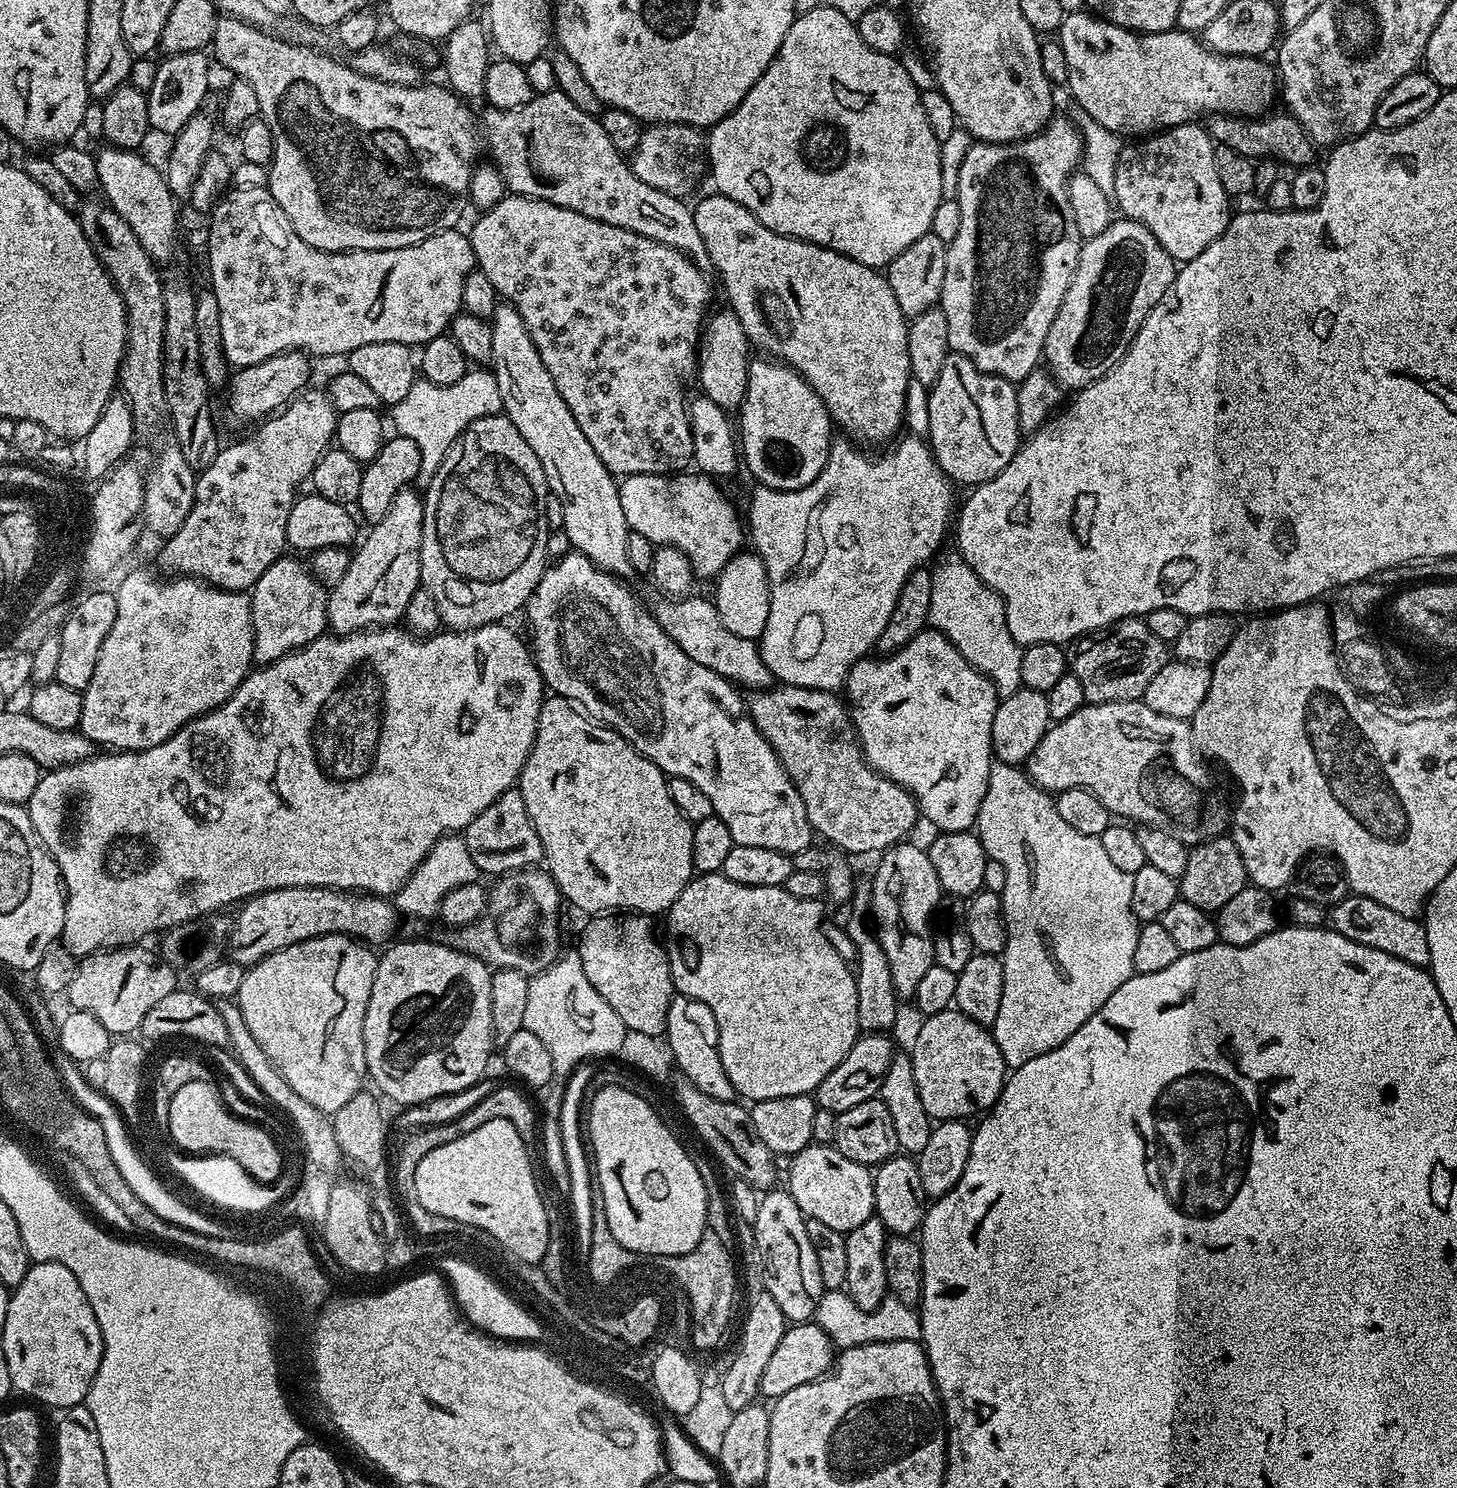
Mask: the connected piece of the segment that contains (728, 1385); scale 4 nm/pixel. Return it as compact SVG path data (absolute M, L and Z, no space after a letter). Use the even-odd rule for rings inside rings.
M766 1294L759 1295L753 1298L752 1305L749 1306L748 1313L744 1316L744 1329L740 1332L740 1349L735 1353L736 1365L723 1369L724 1407L729 1413L757 1403L762 1374L770 1362L770 1357L774 1355L778 1342L782 1342L782 1334L786 1327L782 1310L778 1310L778 1302L774 1302L774 1298L770 1298Z

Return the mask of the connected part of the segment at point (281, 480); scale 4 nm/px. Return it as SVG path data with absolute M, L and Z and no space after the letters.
M305 390L271 418L265 419L249 440L225 443L220 452L196 477L194 506L173 536L165 539L158 561L168 574L183 574L228 592L248 592L270 566L285 555L286 518L298 498L296 484L311 477L318 458L327 452L336 435L338 413L327 391Z

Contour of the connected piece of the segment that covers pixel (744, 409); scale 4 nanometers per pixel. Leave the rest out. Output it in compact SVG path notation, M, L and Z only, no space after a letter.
M775 358L760 359L764 360L753 359L748 365L748 381L746 382L744 402L738 409L738 415L740 415L740 424L738 420L738 447L742 453L742 464L745 469L748 467L749 470L752 471L753 478L756 479L756 482L763 485L763 487L782 490L783 492L786 490L802 490L802 486L810 486L810 482L814 482L818 478L818 474L822 474L822 470L826 466L834 439L832 418L829 416L826 406L822 402L822 398L818 398L818 394L814 389L788 364L782 364Z

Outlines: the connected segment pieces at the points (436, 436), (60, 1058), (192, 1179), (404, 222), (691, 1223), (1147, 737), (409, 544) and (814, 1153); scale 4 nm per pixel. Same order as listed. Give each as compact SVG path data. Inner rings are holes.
M469 370L454 386L438 386L434 382L417 378L410 386L410 394L402 398L392 409L395 431L406 438L414 438L422 454L419 479L427 482L434 478L442 458L450 446L475 420L483 416L497 415L503 409L502 394L498 394L496 377L488 370Z
M59 1053L55 1057L54 1063L59 1071L61 1080L63 1080L66 1085L67 1091L71 1096L73 1094L76 1098L75 1103L84 1111L92 1114L102 1126L103 1134L106 1137L106 1146L109 1147L110 1158L117 1164L118 1170L121 1171L122 1178L124 1178L126 1184L130 1186L130 1190L134 1191L134 1194L137 1194L138 1198L141 1198L142 1202L146 1203L150 1210L154 1210L160 1218L165 1218L166 1221L173 1222L174 1225L182 1226L184 1229L194 1230L195 1233L206 1234L210 1237L225 1235L223 1223L221 1223L219 1219L217 1221L212 1220L206 1215L194 1210L176 1195L172 1194L162 1184L161 1180L142 1160L134 1148L135 1143L131 1140L132 1136L120 1112L99 1089L92 1088L88 1085L79 1065L64 1053Z
M176 1154L168 1160L169 1166L198 1194L214 1204L218 1204L228 1212L258 1213L264 1209L275 1207L290 1193L293 1193L301 1181L301 1171L286 1168L281 1176L272 1184L263 1184L254 1179L238 1162L229 1156L213 1156L211 1154L186 1155Z
M221 15L221 16L220 16L220 17L219 17L219 19L217 19L217 21L216 21L216 29L215 29L215 30L214 30L214 38L213 38L213 39L212 39L212 43L211 43L211 45L210 45L210 48L211 48L211 51L213 51L213 50L214 50L214 51L216 51L216 60L217 60L217 62L218 62L218 63L220 63L220 64L221 64L221 66L222 66L222 67L224 67L224 68L225 68L225 70L226 70L226 71L228 71L228 72L233 72L233 73L232 73L232 74L231 74L231 75L232 75L232 76L233 76L233 77L236 77L236 78L241 78L241 79L244 79L244 80L245 80L245 81L246 81L246 82L250 82L250 86L254 86L254 90L255 90L255 92L257 92L257 93L258 93L258 106L259 106L259 107L260 107L260 115L259 115L259 119L262 119L262 120L264 120L264 121L265 121L265 122L266 122L266 126L270 126L270 134L271 134L271 135L272 135L272 137L273 137L273 138L274 138L274 154L273 154L273 155L272 155L272 163L271 163L271 164L269 164L269 165L267 165L267 170L268 170L268 182L267 182L267 185L266 185L266 187L267 187L267 189L268 189L268 193L269 193L269 194L270 194L270 195L271 195L271 196L272 196L272 197L273 197L273 198L274 198L274 202L278 202L278 206L282 206L282 214L286 214L286 218L290 218L290 226L294 226L294 230L295 230L295 231L296 231L296 233L297 233L297 234L298 234L298 238L302 238L302 242L310 242L310 246L314 246L314 247L315 247L315 248L317 248L317 249L318 249L318 250L322 250L322 251L323 251L323 252L357 252L357 251L358 251L358 250L394 250L394 249L395 249L395 248L405 248L405 247L406 247L406 246L410 246L410 245L411 245L411 244L417 244L417 243L418 243L418 242L422 242L422 241L423 241L423 240L425 240L425 239L426 239L426 238L430 238L430 237L431 237L431 236L433 236L433 235L434 235L434 234L438 234L438 233L439 233L439 232L447 232L447 231L449 231L449 230L452 230L452 229L455 229L455 228L456 228L456 227L457 227L457 225L459 225L459 224L456 224L456 223L458 223L458 222L459 222L459 220L460 220L460 215L462 215L462 214L463 214L463 212L464 212L464 204L465 204L465 208L466 208L466 205L467 205L467 204L468 204L468 203L469 203L469 198L468 198L468 187L469 187L469 186L470 186L470 182L471 182L471 181L472 181L472 169L473 169L473 167L474 167L474 165L475 165L475 164L476 164L476 163L477 163L477 160L476 160L476 151L478 151L478 150L479 150L479 148L480 148L480 136L479 136L479 134L478 134L478 133L476 133L476 120L475 120L475 118L474 118L474 117L472 117L472 112L471 112L471 110L470 110L470 109L468 109L468 108L471 108L471 107L469 107L469 105L468 105L468 104L467 104L467 103L465 103L465 101L464 101L464 100L463 100L463 99L461 99L461 97L459 97L459 96L457 96L457 95L456 95L456 93L455 93L455 92L453 92L453 91L452 91L452 89L451 89L451 88L449 88L449 87L447 87L447 86L445 86L445 85L444 85L444 84L443 84L443 83L440 83L440 84L441 84L441 85L440 85L440 84L428 84L428 85L426 85L426 84L427 84L427 83L424 83L424 82L421 82L421 83L419 83L419 84L411 84L411 85L410 85L410 86L401 86L401 84L391 84L391 83L390 83L390 82L382 82L382 81L381 81L381 80L379 80L379 79L378 79L378 78L370 78L370 77L369 77L369 76L367 76L367 75L366 75L366 74L358 74L358 73L357 73L357 72L356 72L356 71L355 71L355 70L353 70L353 69L352 69L352 68L350 68L350 67L348 67L348 65L347 65L347 63L344 63L344 62L341 62L341 61L340 61L340 64L339 64L339 62L338 62L338 61L336 61L336 60L335 60L335 58L334 58L334 57L332 57L332 56L327 56L327 54L326 54L326 53L324 53L324 52L320 52L320 51L324 51L324 50L317 50L317 49L316 49L316 48L307 48L307 47L306 47L306 45L304 45L304 44L292 44L292 43L290 43L290 41L288 41L288 40L279 40L279 38L277 38L277 36L274 36L274 35L272 35L272 33L270 33L270 32L263 32L263 31L262 31L262 30L261 30L261 29L260 29L260 28L256 28L256 27L255 27L255 26L253 26L253 24L247 24L247 23L246 23L246 22L242 22L242 21L241 21L241 20L239 20L239 19L238 19L238 18L234 18L234 17L233 17L233 16L226 16L226 15Z
M608 1085L590 1097L590 1104L586 1108L586 1140L594 1161L598 1198L606 1206L606 1222L612 1237L626 1250L641 1256L682 1255L694 1250L708 1228L708 1184L679 1138L652 1109L653 1101L644 1100L622 1086Z
M1143 699L1123 700L1122 702L1106 702L1105 704L1085 703L1084 707L1079 708L1074 714L1070 714L1064 720L1057 720L1049 727L1048 733L1038 742L1034 754L1026 761L1026 771L1028 777L1037 784L1039 788L1044 789L1049 794L1055 794L1062 790L1071 788L1085 788L1106 806L1106 810L1111 812L1113 817L1119 818L1124 822L1135 822L1137 825L1146 828L1157 828L1166 830L1166 834L1174 834L1178 842L1186 846L1195 846L1204 844L1207 840L1213 840L1215 836L1223 836L1230 828L1230 812L1224 809L1224 804L1220 801L1220 796L1216 793L1216 788L1212 785L1212 776L1208 773L1205 757L1196 746L1196 740L1192 737L1192 726L1189 721L1179 720L1178 718L1166 718L1166 714L1157 714L1155 710L1150 710L1150 706L1144 704Z
M409 486L403 488L398 494L398 498L394 498L394 502L390 502L390 510L386 514L386 518L379 520L377 524L371 525L367 530L368 537L364 540L364 545L360 549L352 552L352 561L349 569L346 570L346 578L342 578L342 582L338 582L338 586L334 586L328 593L328 628L333 633L343 634L346 632L358 632L366 628L379 628L381 626L392 626L403 617L406 610L406 602L410 602L410 594L414 594L414 590L421 587L420 582L420 547L422 546L422 526L424 525L424 498L419 491L415 492L415 487Z
M813 1142L792 1157L792 1164L786 1170L788 1176L786 1191L792 1195L794 1202L798 1202L798 1210L802 1210L804 1217L817 1220L825 1226L831 1226L833 1230L847 1234L850 1230L854 1230L854 1226L862 1226L862 1222L866 1222L866 1218L870 1218L876 1211L873 1175L873 1169L869 1165L853 1162L832 1144Z

